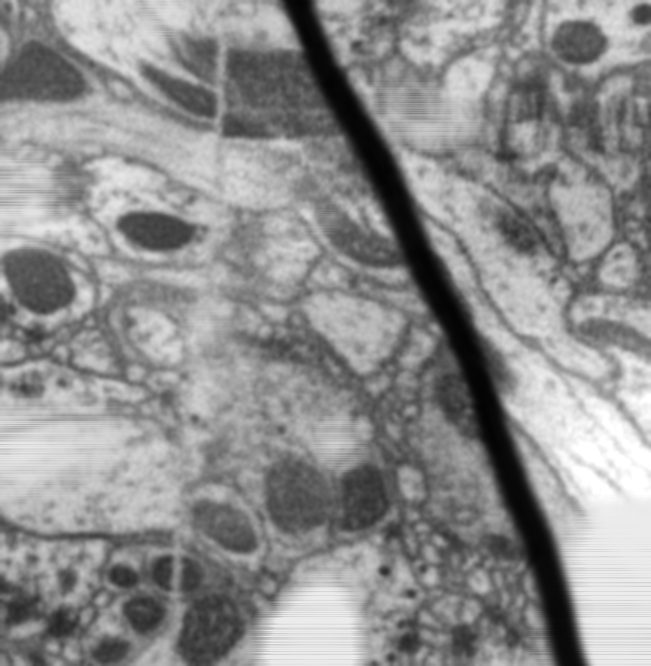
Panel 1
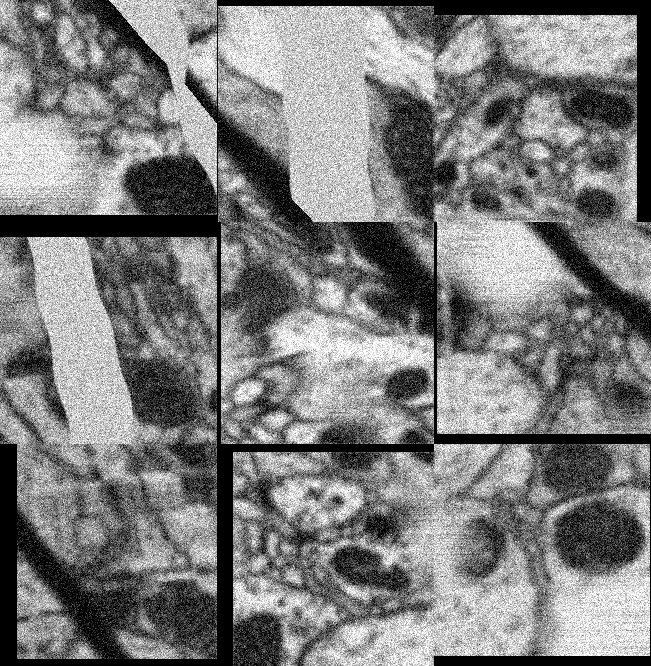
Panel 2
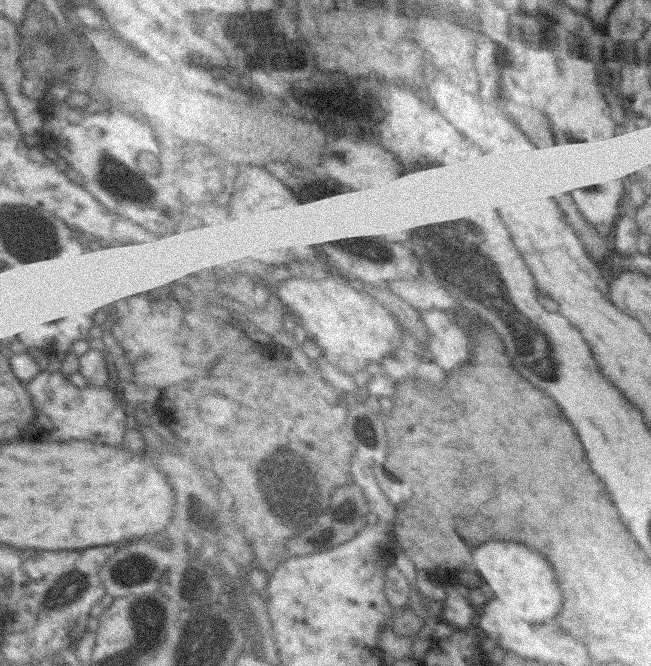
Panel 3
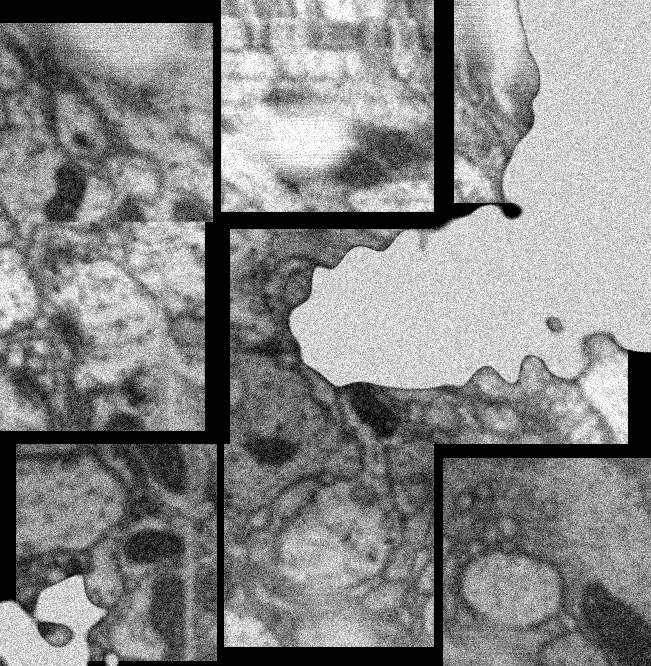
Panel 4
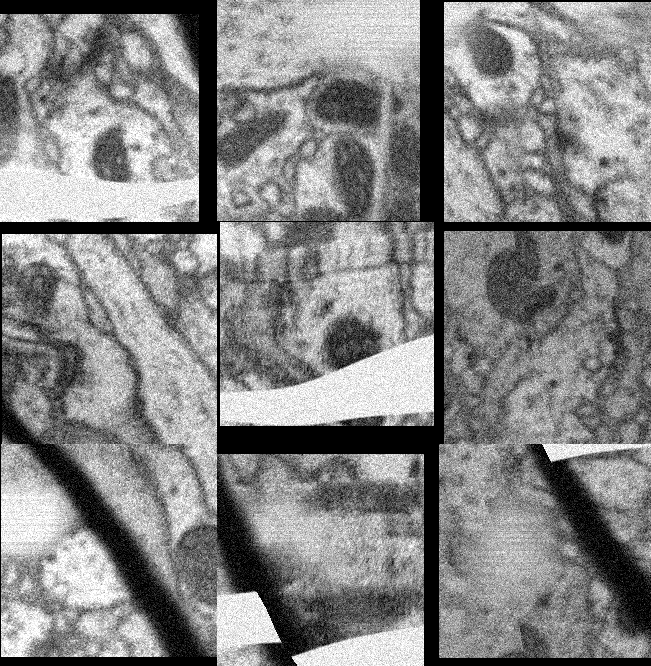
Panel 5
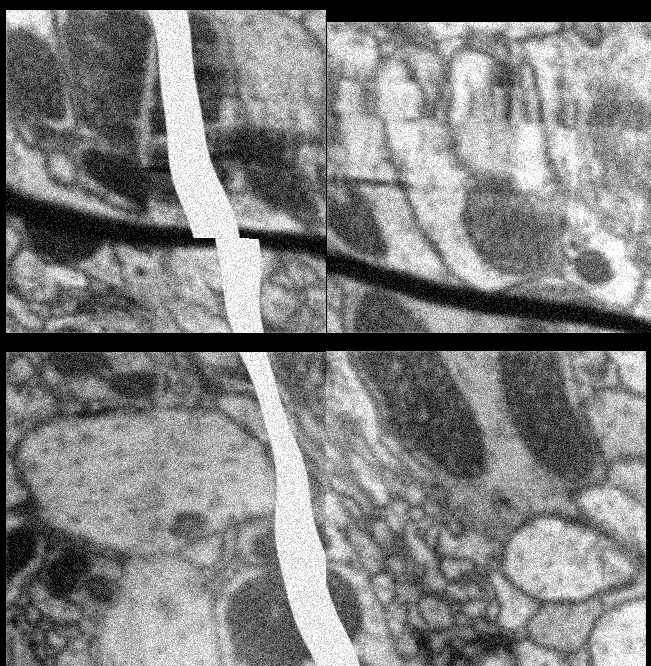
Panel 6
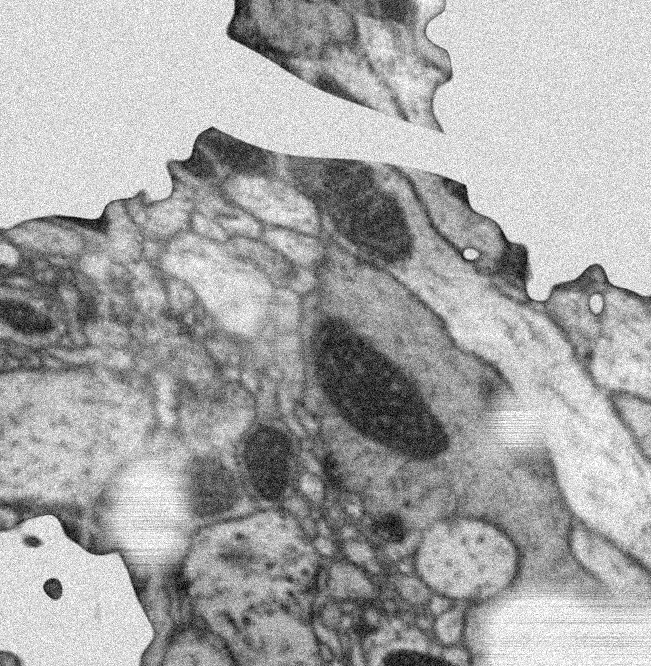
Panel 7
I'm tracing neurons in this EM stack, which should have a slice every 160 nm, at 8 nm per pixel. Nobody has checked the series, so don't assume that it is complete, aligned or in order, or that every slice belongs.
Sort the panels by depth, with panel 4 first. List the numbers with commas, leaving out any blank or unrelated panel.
4, 5, 3, 1, 7, 2, 6

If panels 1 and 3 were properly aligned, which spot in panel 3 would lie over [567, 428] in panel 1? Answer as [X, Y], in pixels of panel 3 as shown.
[588, 391]

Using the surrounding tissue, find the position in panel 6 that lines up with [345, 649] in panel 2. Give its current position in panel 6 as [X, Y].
[52, 446]

